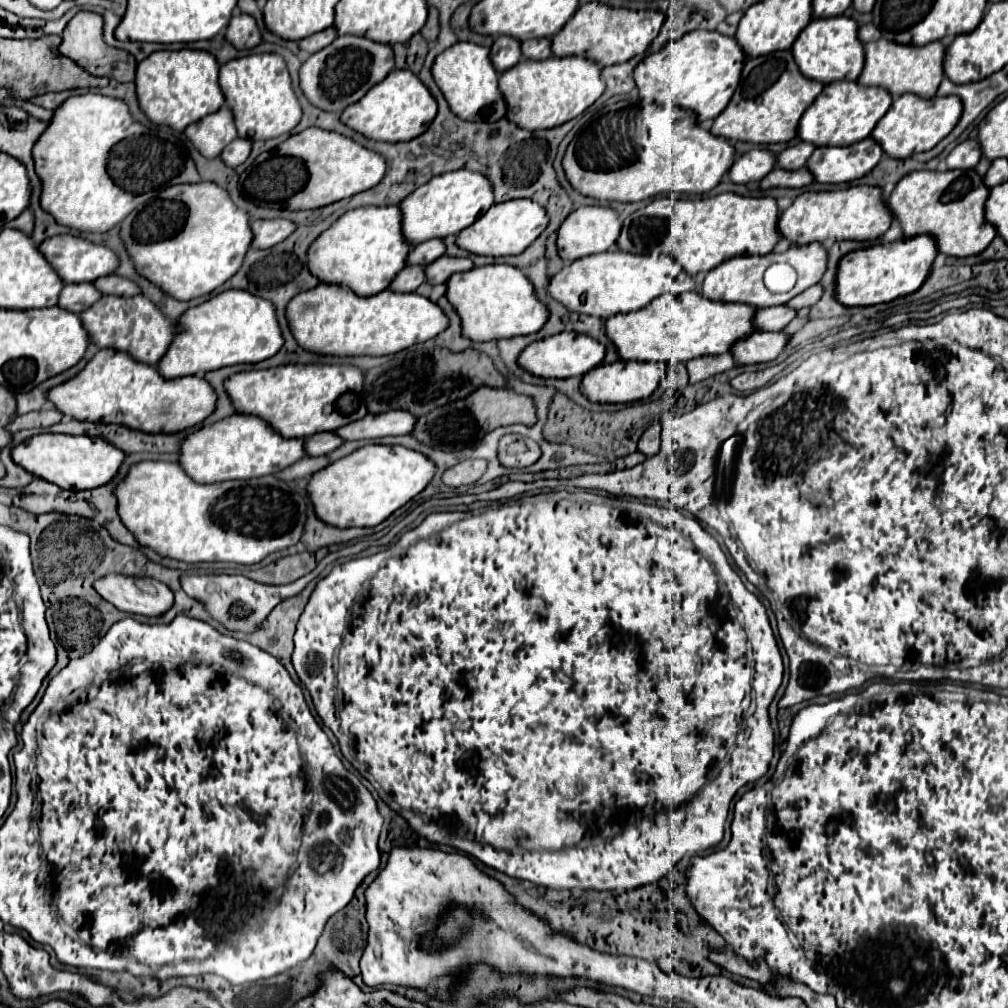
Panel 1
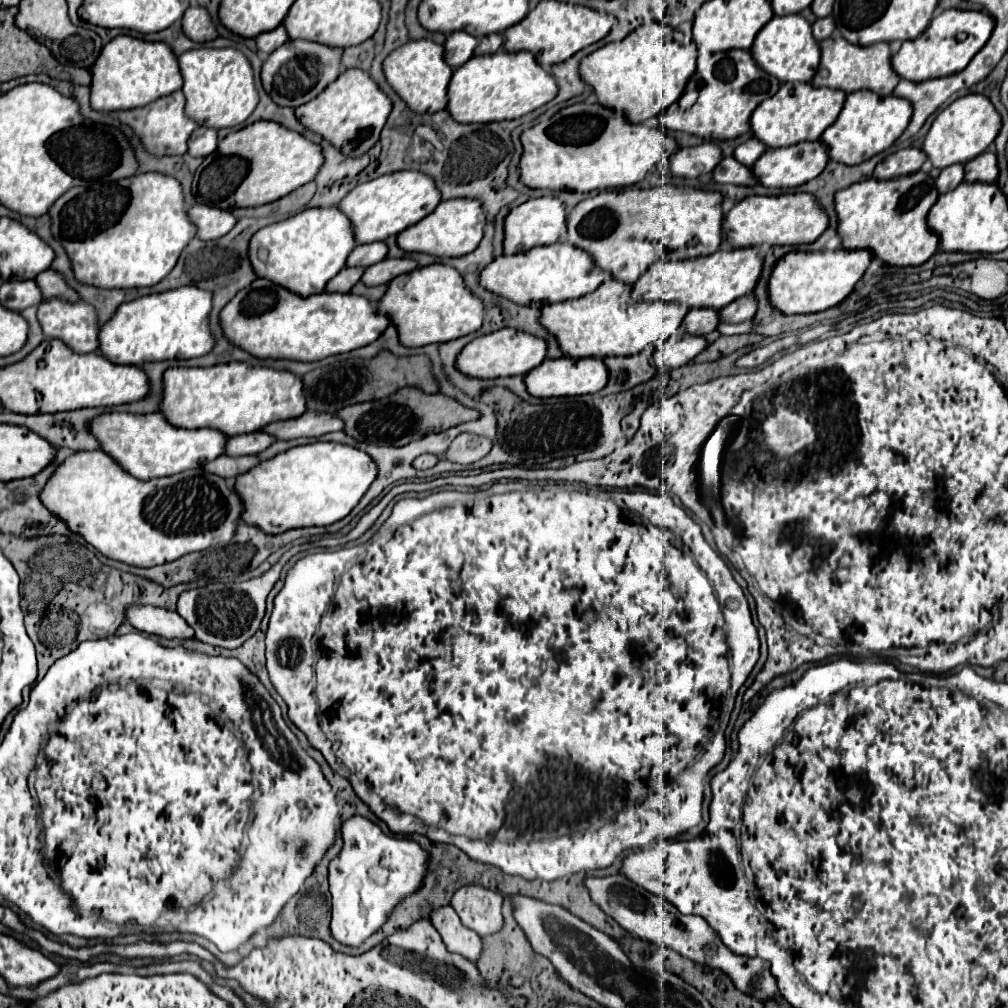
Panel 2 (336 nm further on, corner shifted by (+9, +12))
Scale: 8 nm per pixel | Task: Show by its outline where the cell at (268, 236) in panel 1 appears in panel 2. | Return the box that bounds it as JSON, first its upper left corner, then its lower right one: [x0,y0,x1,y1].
[186,206,236,240]

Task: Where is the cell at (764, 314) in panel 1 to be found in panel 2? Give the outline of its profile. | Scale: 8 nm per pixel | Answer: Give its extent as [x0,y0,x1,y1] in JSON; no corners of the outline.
[682,308,720,336]

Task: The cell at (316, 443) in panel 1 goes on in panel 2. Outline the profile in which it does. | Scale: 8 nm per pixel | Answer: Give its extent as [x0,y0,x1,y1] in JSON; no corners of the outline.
[224,432,274,456]

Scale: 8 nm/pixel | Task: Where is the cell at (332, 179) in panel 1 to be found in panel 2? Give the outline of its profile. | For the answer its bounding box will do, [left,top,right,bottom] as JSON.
[218,122,322,208]

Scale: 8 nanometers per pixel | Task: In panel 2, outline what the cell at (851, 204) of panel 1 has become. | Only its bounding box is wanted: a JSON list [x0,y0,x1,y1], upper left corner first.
[724,192,828,248]

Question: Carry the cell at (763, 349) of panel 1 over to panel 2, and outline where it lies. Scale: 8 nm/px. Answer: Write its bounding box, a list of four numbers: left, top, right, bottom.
[652,330,708,372]

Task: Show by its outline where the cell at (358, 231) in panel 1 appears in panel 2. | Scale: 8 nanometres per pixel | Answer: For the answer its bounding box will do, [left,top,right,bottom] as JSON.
[248,206,356,296]

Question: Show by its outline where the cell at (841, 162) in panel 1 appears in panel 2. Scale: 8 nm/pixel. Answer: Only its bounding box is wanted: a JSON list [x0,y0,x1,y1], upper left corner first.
[752,142,828,188]

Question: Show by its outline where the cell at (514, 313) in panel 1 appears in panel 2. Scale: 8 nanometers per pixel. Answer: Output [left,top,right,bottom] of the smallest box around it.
[376,264,484,348]

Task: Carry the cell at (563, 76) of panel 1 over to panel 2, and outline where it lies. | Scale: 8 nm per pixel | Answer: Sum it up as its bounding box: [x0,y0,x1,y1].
[446,50,558,122]

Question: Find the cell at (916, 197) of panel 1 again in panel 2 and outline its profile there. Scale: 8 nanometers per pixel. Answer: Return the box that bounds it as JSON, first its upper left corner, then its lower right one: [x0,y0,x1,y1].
[834,172,938,266]

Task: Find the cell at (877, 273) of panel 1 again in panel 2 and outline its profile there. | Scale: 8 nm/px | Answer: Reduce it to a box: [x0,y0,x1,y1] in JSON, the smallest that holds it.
[768,250,872,314]

